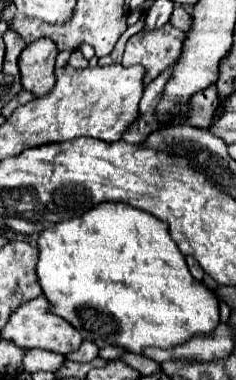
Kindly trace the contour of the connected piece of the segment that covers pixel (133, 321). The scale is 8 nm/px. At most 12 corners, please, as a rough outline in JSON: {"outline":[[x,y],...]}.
{"outline":[[121,203],[41,233],[83,339],[173,349],[219,325],[167,225]]}

